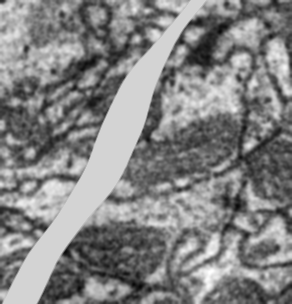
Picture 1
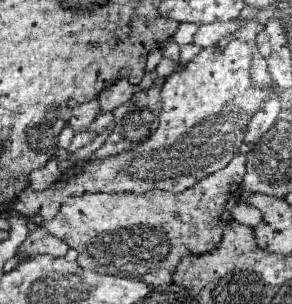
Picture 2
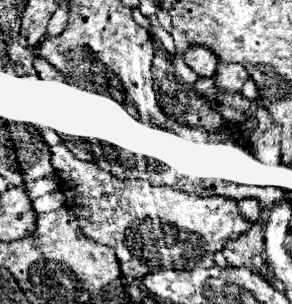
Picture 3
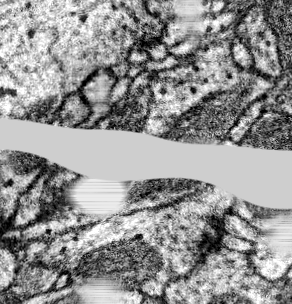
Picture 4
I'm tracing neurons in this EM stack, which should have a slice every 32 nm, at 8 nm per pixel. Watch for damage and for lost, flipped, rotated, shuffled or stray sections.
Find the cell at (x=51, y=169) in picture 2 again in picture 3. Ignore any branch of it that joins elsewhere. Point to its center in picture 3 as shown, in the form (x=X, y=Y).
(x=266, y=143)

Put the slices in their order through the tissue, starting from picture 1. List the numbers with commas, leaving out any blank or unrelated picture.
1, 2, 3, 4

